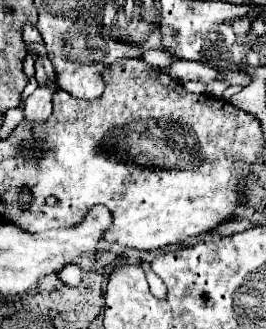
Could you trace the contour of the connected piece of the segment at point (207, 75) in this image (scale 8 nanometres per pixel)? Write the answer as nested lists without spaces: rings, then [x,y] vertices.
[[[178,59],[172,63],[172,67],[164,69],[172,79],[176,81],[202,81],[204,85],[212,83],[218,79],[218,69],[206,65],[206,63],[198,63],[198,61],[186,61],[186,59]]]

